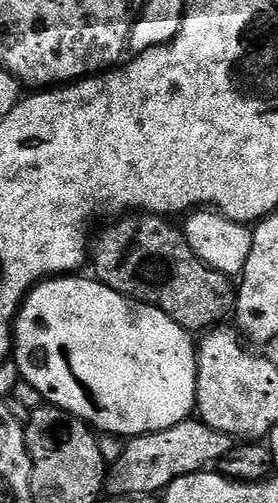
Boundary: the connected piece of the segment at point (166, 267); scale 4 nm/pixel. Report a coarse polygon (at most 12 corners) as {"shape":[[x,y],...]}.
{"shape":[[157,214],[122,216],[93,277],[205,332],[233,315],[231,275]]}

